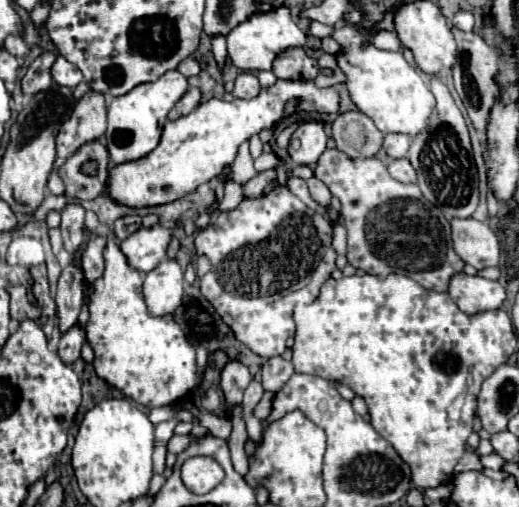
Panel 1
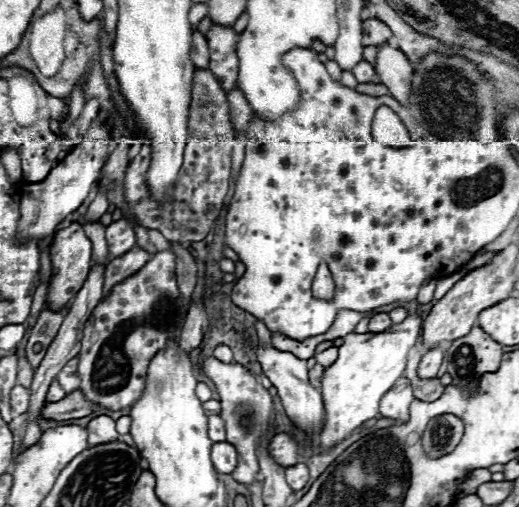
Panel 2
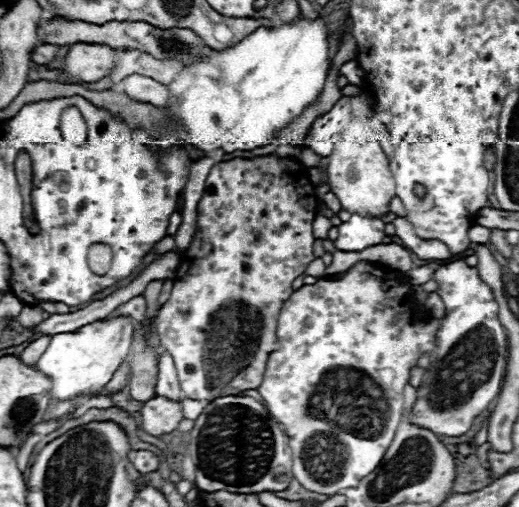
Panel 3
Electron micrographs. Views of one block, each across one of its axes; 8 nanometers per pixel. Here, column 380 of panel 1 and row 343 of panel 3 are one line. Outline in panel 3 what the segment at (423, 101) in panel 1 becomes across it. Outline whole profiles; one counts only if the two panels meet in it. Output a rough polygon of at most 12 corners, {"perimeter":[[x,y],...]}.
{"perimeter":[[134,318],[54,334],[36,368],[52,400],[100,390],[126,358]]}

